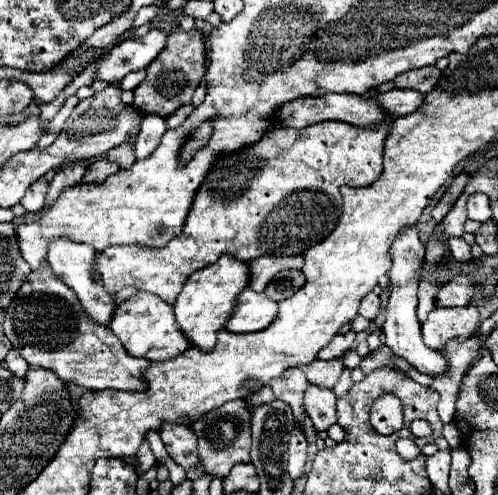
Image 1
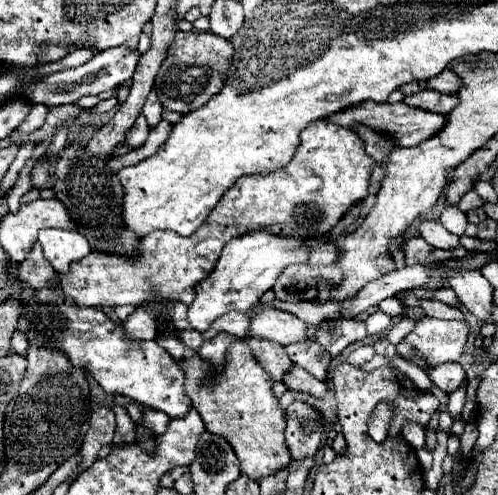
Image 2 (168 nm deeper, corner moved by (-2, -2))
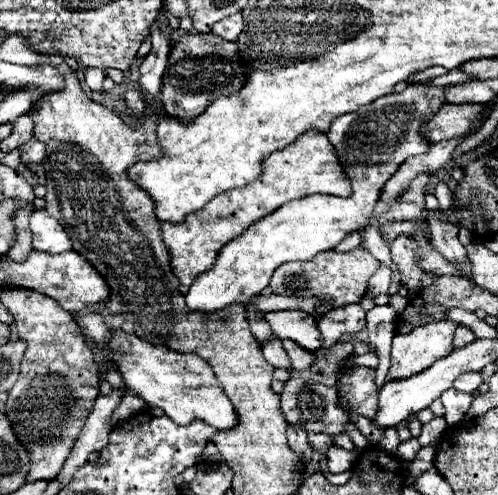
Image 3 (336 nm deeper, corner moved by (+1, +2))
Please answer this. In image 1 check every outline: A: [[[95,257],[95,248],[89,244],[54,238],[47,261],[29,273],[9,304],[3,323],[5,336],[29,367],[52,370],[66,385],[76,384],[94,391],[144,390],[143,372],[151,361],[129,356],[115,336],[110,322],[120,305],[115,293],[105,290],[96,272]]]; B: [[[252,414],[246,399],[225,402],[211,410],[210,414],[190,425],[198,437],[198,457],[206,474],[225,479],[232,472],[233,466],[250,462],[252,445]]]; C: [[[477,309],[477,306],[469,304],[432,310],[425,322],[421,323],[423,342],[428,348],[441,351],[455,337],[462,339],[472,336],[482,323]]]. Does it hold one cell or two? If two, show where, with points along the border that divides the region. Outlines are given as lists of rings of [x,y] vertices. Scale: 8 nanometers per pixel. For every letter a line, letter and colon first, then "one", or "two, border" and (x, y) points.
A: two, border (47, 260), (52, 271), (74, 292), (82, 310), (87, 316), (94, 323), (110, 327)
B: one
C: one

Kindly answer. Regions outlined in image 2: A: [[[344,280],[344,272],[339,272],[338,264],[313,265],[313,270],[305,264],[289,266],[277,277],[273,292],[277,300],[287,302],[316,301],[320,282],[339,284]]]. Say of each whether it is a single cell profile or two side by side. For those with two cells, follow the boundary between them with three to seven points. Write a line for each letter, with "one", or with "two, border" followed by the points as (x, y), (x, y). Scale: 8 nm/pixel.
A: one

